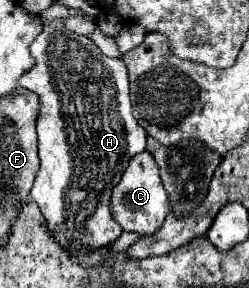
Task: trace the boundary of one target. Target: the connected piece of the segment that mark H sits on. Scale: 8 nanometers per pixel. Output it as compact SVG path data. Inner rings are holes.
M52 19L44 25L44 31L34 39L30 51L36 65L30 73L20 77L20 87L26 87L40 99L36 121L40 171L32 185L30 197L38 203L56 243L70 255L80 257L100 247L108 247L120 237L122 227L110 213L110 193L120 181L130 157L144 151L146 131L132 117L128 73L122 59L102 55L102 51L88 37L68 31L66 25L60 25L60 19Z

